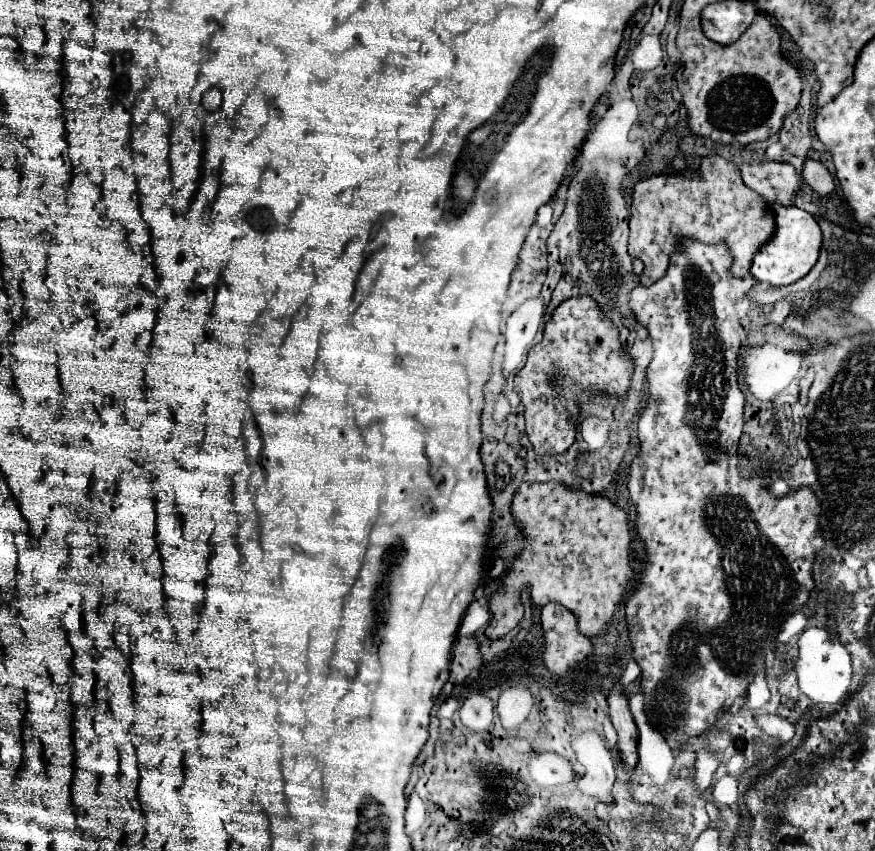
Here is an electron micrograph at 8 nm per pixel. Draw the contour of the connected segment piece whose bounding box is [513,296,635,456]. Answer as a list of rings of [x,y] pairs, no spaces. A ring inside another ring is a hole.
[[[591,296],[561,302],[545,324],[543,340],[529,350],[527,364],[517,372],[513,390],[525,408],[525,432],[537,454],[561,454],[575,442],[581,398],[619,398],[631,388],[635,362],[623,350],[619,330]]]

